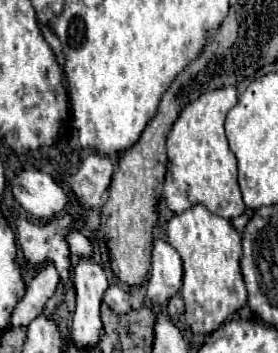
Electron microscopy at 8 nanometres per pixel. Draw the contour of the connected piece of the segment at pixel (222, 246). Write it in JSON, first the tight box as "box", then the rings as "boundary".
{"box":[166,204,246,334],"boundary":[[[194,204],[182,214],[174,214],[166,232],[168,242],[184,262],[184,284],[180,290],[186,304],[184,320],[194,334],[210,334],[246,304],[246,286],[240,272],[240,234],[226,218],[214,216],[202,204]]]}

